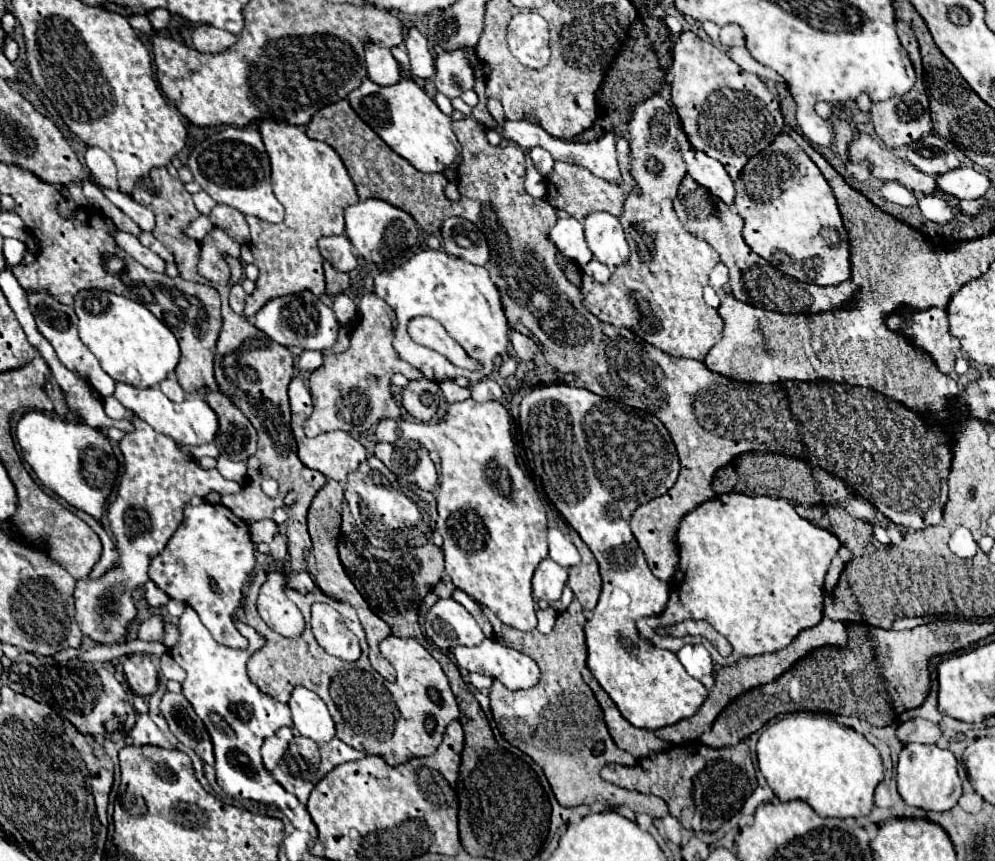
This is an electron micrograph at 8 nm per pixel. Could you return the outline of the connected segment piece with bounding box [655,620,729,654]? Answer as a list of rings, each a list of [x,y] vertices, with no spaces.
[[[685,620],[685,622],[669,626],[667,630],[655,630],[655,632],[661,634],[661,636],[679,636],[679,638],[685,636],[685,634],[689,634],[689,636],[701,634],[717,648],[719,654],[729,654],[729,642],[711,624],[707,624],[705,620]]]

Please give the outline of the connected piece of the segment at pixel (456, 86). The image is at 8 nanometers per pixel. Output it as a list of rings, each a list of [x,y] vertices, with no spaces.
[[[457,48],[453,52],[439,54],[435,60],[437,74],[435,74],[435,86],[441,94],[447,98],[457,98],[461,92],[473,88],[475,74],[467,62],[469,48]]]

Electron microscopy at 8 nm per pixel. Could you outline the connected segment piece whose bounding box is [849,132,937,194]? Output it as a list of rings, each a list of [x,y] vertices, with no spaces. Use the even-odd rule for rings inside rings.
[[[859,132],[859,138],[853,140],[849,154],[853,160],[867,160],[871,164],[871,174],[883,182],[895,180],[905,188],[923,194],[933,194],[937,190],[933,176],[919,172],[909,162],[901,160],[893,150],[887,150],[867,132]]]

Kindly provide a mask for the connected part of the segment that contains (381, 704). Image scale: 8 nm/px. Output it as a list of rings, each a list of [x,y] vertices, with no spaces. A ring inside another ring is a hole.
[[[259,572],[251,578],[249,592],[243,600],[247,624],[253,626],[257,632],[261,632],[267,640],[265,646],[261,650],[257,650],[249,658],[249,664],[247,664],[247,672],[249,672],[249,678],[253,680],[253,684],[257,684],[257,688],[261,688],[261,692],[273,696],[277,702],[283,702],[283,704],[289,700],[291,690],[295,686],[305,686],[305,688],[313,690],[315,694],[321,696],[321,700],[327,704],[327,708],[331,712],[331,718],[333,718],[335,730],[337,730],[335,736],[339,740],[343,740],[345,744],[349,744],[351,748],[381,756],[389,766],[399,766],[399,764],[405,764],[405,760],[435,754],[435,750],[441,744],[445,726],[451,720],[459,718],[459,708],[457,708],[455,696],[449,688],[449,680],[445,678],[439,662],[417,640],[389,636],[383,640],[383,656],[393,664],[397,678],[395,678],[395,682],[387,682],[369,664],[369,658],[367,658],[369,646],[365,642],[365,632],[363,632],[363,626],[361,626],[353,606],[343,600],[325,596],[319,588],[315,588],[309,594],[299,594],[295,590],[289,590],[289,600],[303,612],[307,626],[297,640],[285,638],[285,636],[273,632],[257,614],[257,608],[255,608],[257,594],[255,592],[259,592],[263,578],[265,576]],[[321,600],[327,602],[329,606],[333,606],[335,610],[339,610],[345,626],[359,638],[363,654],[355,664],[345,664],[339,658],[321,652],[321,648],[315,644],[315,638],[309,628],[309,606],[313,602],[321,602]],[[343,666],[347,666],[347,668],[353,666],[353,668],[349,668],[351,674]],[[429,684],[435,688],[441,688],[441,698],[443,698],[441,708],[427,698],[425,690]],[[347,702],[349,702],[349,716],[347,716],[347,712],[341,712],[341,708],[345,708]],[[427,718],[435,720],[433,732],[425,730]]]

